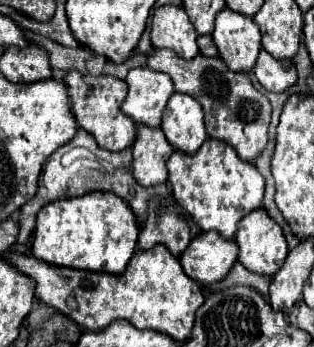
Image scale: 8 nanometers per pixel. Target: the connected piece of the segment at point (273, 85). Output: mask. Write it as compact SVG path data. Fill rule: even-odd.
M262 49L254 65L254 77L266 91L282 93L296 83L296 69L292 61L278 61Z

